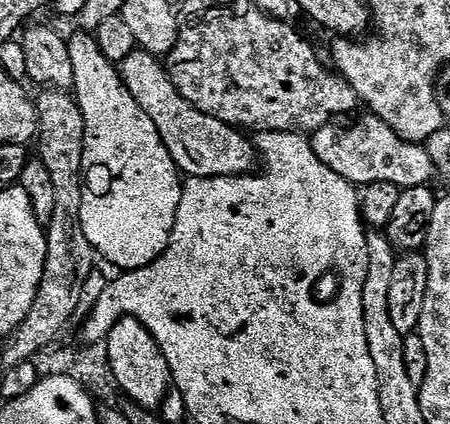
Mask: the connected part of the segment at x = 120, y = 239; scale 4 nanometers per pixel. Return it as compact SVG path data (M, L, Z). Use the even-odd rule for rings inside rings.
M84 30L78 32L77 36L74 38L71 37L67 43L71 65L74 68L74 80L71 91L74 93L76 103L80 105L82 118L85 119L84 153L82 154L84 192L82 193L80 212L82 230L85 231L86 238L89 239L90 246L93 247L96 256L100 258L105 256L116 267L116 270L141 268L147 264L153 264L168 249L168 245L172 243L172 231L174 230L174 222L176 221L176 211L180 205L182 176L176 164L170 158L170 150L166 150L166 146L158 134L158 126L154 126L154 122L150 122L150 114L146 114L146 110L142 110L142 106L138 106L138 102L134 102L134 94L130 94L130 90L126 90L124 80L120 77L119 67L109 61L100 52L95 35L89 34Z

